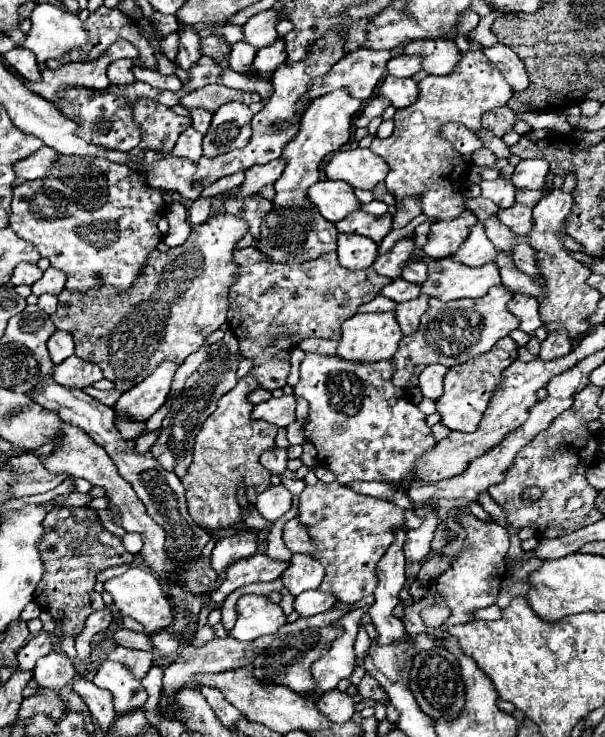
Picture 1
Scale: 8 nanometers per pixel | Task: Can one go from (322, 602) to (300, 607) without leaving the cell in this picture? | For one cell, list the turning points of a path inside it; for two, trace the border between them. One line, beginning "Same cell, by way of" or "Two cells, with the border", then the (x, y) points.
Same cell, by way of (311, 599)

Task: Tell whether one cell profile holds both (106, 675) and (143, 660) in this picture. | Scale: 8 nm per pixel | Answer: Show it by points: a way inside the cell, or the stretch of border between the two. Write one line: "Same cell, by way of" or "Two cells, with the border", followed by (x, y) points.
Two cells, with the border (105, 658), (111, 660), (111, 662), (120, 662), (123, 666), (127, 667), (127, 670), (131, 671), (131, 674), (138, 681), (141, 681)

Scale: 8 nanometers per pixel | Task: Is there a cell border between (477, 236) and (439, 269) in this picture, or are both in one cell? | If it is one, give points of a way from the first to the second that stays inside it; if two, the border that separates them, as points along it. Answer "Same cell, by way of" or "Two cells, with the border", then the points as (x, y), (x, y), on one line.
Two cells, with the border (450, 257), (452, 259), (455, 259), (457, 262), (463, 263), (465, 264), (465, 266), (470, 267), (484, 266), (489, 262), (495, 261)

